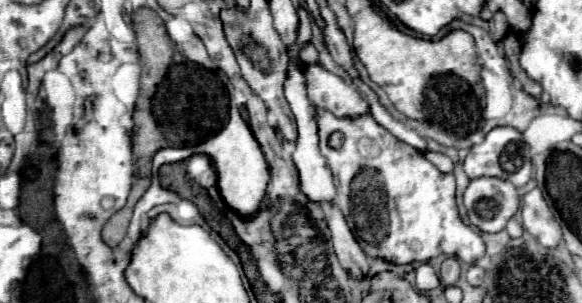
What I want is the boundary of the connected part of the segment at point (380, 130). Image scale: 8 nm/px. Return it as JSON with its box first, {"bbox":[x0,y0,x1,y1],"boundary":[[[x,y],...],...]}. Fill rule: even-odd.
{"bbox":[317,112,485,264],"boundary":[[[321,112],[317,118],[319,126],[319,148],[327,158],[327,164],[335,178],[337,188],[337,206],[341,208],[351,232],[355,234],[361,250],[369,258],[383,258],[391,264],[411,264],[411,262],[427,262],[437,258],[439,254],[455,256],[467,264],[475,264],[485,256],[483,238],[473,232],[459,218],[459,210],[455,204],[455,176],[439,172],[419,150],[397,140],[383,126],[379,126],[373,116],[361,116],[357,120],[341,120],[331,112]],[[331,132],[343,134],[343,146],[333,150],[327,146],[327,138]]]}

